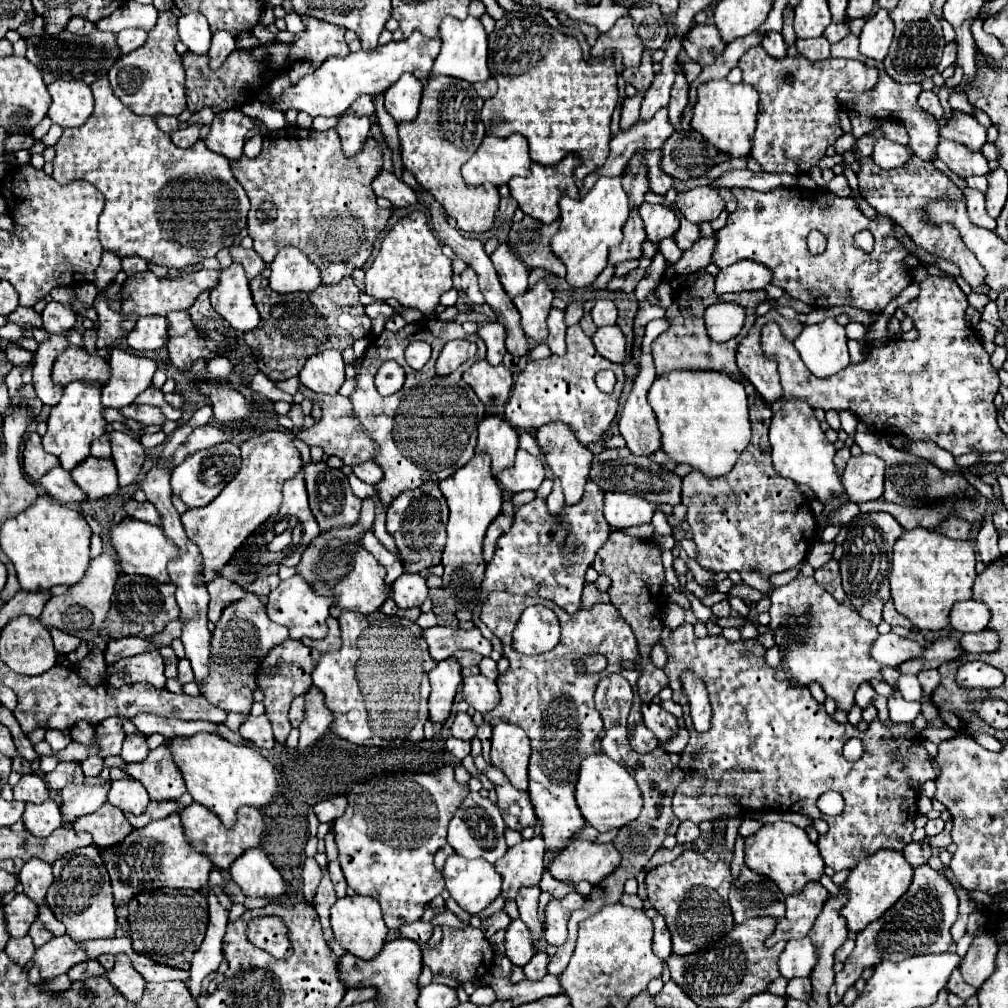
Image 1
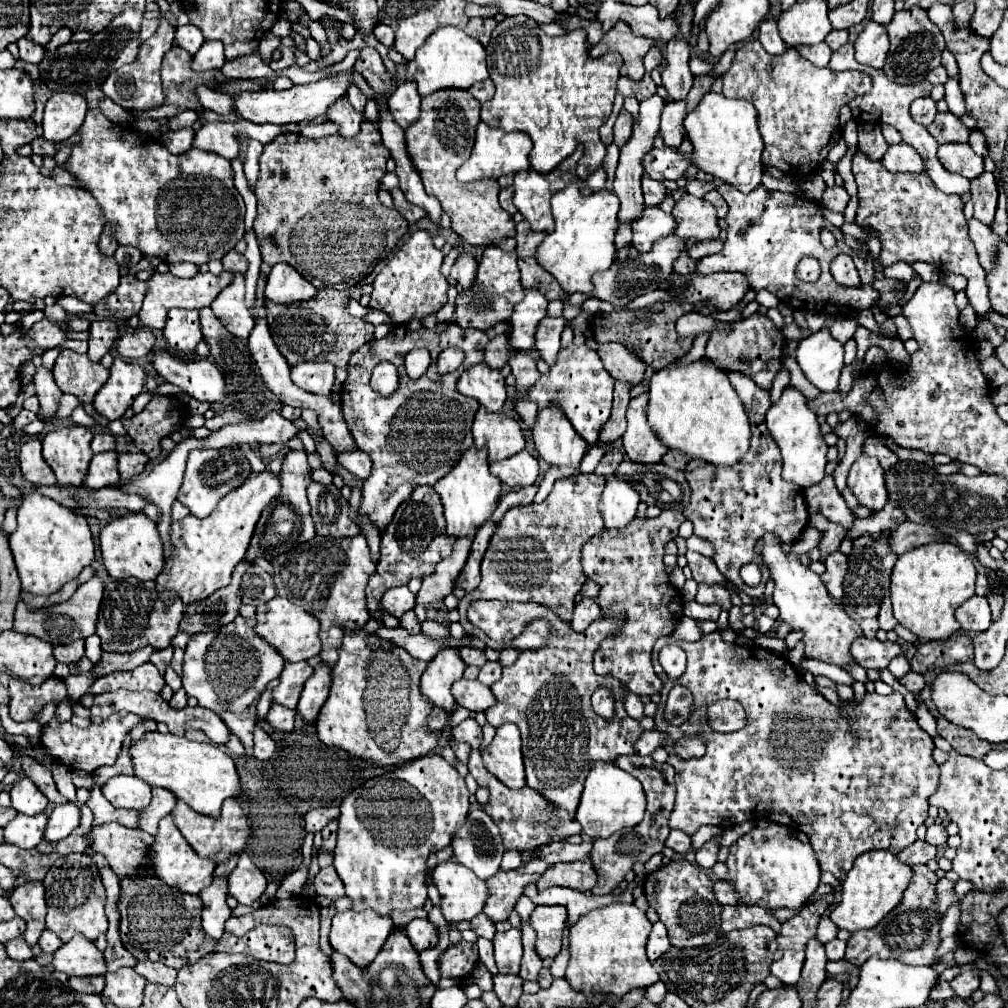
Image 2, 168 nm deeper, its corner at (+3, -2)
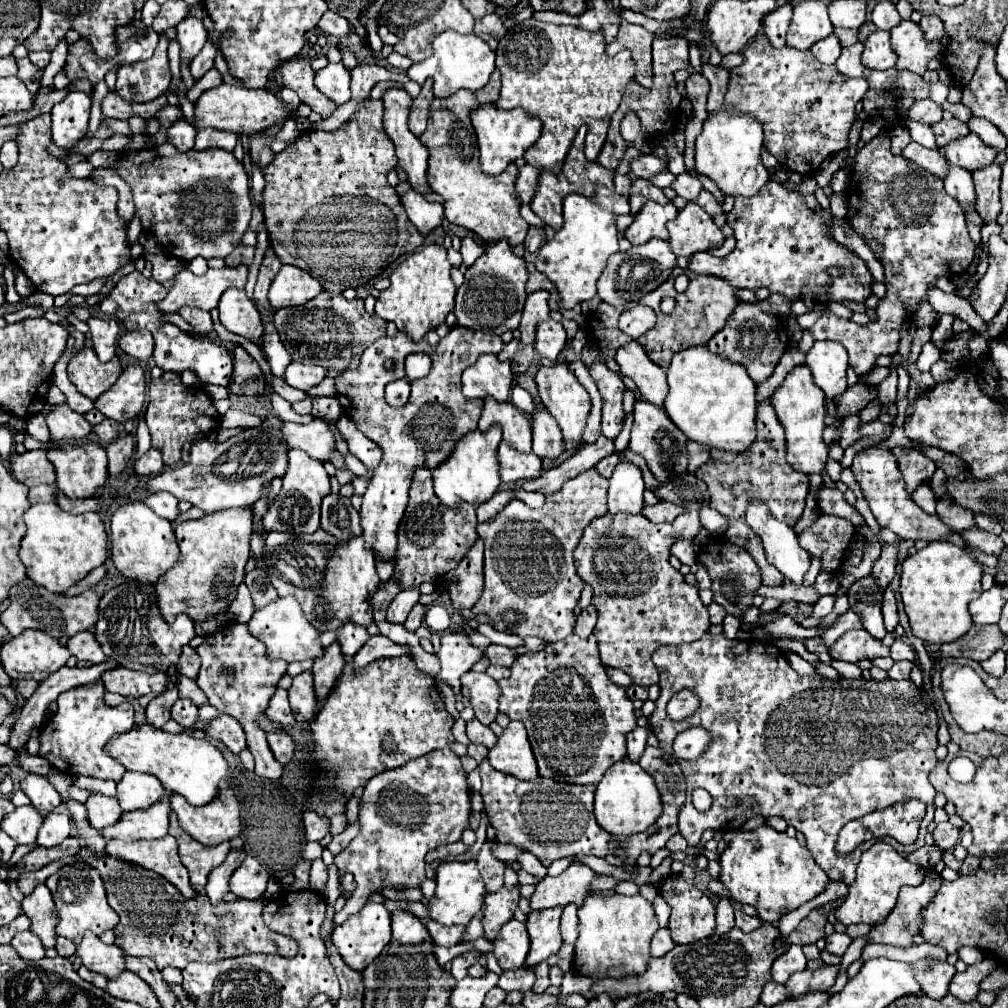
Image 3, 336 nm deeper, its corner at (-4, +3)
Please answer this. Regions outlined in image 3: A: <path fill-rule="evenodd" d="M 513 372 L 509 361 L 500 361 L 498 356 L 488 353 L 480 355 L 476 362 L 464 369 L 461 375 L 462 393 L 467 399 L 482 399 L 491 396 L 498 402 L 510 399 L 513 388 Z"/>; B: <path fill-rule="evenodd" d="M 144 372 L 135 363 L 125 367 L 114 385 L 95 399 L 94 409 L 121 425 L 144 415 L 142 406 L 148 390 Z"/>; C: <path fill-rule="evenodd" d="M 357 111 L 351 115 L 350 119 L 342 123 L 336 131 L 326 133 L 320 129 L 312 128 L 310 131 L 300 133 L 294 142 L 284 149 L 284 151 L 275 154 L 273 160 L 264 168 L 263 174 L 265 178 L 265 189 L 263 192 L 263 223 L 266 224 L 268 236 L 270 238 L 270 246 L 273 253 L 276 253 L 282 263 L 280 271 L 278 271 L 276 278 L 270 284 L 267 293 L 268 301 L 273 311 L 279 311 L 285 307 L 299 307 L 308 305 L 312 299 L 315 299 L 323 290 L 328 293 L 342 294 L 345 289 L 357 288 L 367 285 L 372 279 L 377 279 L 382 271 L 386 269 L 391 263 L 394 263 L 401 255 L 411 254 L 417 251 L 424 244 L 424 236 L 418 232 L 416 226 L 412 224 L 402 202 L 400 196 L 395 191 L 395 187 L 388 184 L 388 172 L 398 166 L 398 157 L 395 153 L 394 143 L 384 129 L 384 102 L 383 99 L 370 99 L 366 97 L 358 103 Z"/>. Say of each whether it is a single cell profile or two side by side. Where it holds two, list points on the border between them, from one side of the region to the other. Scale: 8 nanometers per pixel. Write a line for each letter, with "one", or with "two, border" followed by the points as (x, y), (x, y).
A: one
B: one
C: two, border (282, 264), (293, 264), (305, 270), (319, 282), (323, 289)

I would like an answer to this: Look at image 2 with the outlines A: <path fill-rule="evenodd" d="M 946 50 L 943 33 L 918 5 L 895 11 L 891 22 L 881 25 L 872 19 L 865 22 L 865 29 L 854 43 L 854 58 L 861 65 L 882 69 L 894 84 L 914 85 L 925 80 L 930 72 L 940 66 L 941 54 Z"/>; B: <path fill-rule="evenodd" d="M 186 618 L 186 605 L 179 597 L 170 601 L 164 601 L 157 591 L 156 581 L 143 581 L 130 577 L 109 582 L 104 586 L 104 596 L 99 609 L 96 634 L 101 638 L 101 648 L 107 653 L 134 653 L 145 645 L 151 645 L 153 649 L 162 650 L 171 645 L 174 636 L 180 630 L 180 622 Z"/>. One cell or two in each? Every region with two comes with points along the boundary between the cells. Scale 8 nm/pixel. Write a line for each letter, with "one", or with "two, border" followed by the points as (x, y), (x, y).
A: two, border (886, 25), (889, 46), (882, 68)
B: one

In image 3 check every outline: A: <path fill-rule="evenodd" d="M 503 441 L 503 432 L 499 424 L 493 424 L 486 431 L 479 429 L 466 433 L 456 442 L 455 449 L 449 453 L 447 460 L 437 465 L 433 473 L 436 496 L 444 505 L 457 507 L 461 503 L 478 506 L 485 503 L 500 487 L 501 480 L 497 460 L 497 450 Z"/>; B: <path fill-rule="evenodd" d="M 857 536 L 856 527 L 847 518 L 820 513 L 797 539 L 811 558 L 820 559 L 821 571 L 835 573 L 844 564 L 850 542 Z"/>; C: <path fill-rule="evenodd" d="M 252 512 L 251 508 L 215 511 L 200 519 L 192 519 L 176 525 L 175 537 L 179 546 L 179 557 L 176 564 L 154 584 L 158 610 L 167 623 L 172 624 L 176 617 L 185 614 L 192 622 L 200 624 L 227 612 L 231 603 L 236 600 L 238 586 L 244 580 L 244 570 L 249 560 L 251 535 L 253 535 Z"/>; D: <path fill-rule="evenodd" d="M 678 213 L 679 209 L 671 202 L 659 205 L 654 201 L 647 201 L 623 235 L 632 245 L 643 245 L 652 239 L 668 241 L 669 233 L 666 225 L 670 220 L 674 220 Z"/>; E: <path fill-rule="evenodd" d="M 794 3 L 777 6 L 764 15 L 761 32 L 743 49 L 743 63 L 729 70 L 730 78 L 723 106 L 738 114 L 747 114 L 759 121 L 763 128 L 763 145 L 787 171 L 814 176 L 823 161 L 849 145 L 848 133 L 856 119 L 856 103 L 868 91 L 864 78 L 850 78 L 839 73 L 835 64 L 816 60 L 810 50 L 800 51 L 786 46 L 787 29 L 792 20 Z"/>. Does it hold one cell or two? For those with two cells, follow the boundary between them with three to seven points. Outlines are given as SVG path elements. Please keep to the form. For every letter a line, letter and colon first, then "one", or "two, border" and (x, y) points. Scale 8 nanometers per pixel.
A: one
B: one
C: one
D: one
E: two, border (762, 31), (773, 46), (785, 46)

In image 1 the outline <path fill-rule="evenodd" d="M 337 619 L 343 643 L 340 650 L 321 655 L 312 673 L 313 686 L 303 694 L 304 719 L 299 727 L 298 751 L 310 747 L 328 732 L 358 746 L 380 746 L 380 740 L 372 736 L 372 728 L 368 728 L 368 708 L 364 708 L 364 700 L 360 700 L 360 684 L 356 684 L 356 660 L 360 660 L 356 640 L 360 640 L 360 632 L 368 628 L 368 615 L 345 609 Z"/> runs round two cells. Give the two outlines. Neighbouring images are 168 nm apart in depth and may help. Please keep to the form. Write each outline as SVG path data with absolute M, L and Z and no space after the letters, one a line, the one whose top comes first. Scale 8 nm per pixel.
M345 609L337 619L342 646L338 651L321 655L312 673L313 686L324 693L326 707L332 711L334 721L330 724L330 734L358 746L379 747L380 740L372 736L372 728L368 728L368 708L364 708L364 700L360 700L360 684L356 684L356 660L360 660L360 648L356 648L356 640L360 640L360 632L368 628L368 615Z
M312 686L304 697L304 719L300 723L300 740L298 751L310 747L328 734L330 724L334 721L332 711L326 707L324 693L316 686Z

